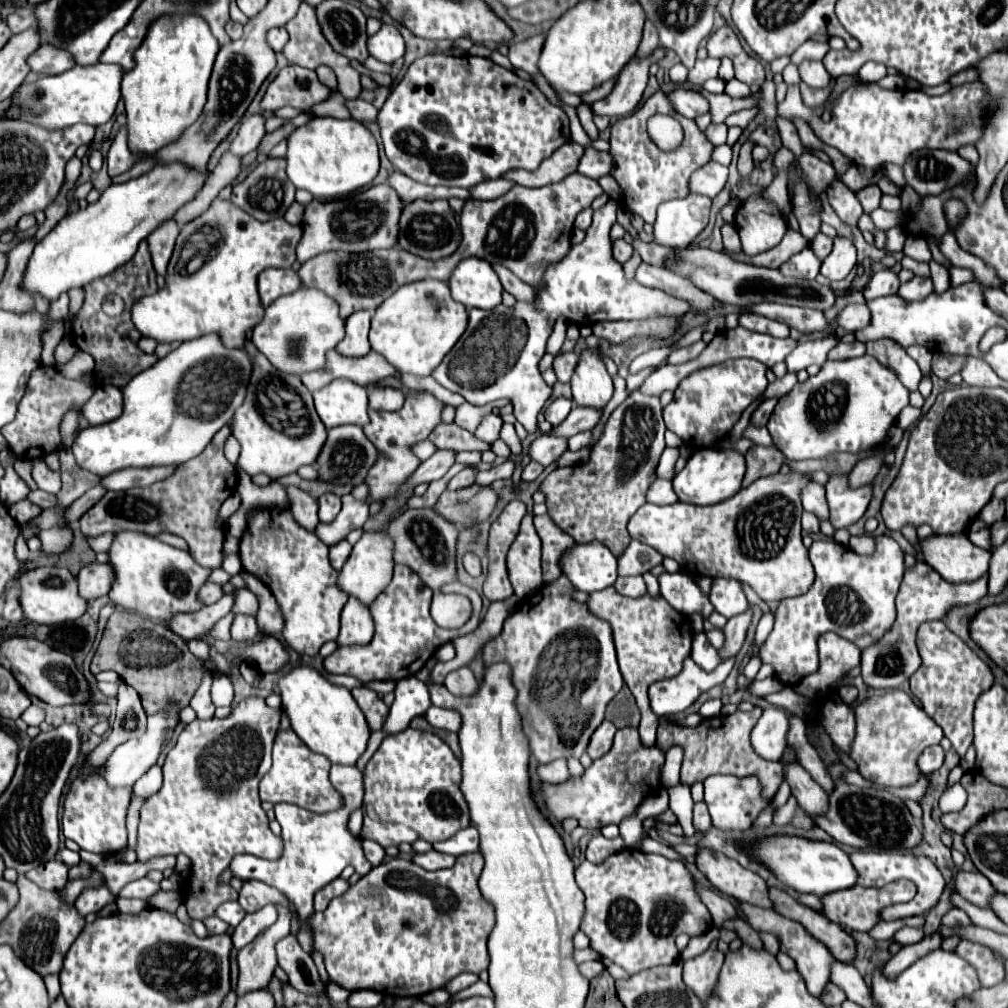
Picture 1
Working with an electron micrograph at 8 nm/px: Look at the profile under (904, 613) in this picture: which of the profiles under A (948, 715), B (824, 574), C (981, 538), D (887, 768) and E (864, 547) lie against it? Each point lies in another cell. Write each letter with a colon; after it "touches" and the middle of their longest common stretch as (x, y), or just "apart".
A: touches (917, 646)
B: touches (895, 612)
C: apart
D: touches (892, 688)
E: apart

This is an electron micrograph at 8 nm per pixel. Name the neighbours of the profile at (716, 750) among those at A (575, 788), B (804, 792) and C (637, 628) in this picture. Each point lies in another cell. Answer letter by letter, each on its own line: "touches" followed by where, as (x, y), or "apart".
A: touches (660, 749)
B: touches (782, 769)
C: touches (657, 730)

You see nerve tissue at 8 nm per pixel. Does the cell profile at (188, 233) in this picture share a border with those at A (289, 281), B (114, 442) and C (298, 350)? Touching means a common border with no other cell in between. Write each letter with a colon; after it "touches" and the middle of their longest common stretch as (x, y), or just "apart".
A: touches (257, 281)
B: touches (219, 341)
C: touches (262, 318)

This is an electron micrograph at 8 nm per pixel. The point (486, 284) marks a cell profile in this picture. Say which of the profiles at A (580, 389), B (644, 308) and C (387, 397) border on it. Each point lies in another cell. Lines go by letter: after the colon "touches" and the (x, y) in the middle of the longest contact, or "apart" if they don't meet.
A: apart
B: touches (486, 309)
C: apart

